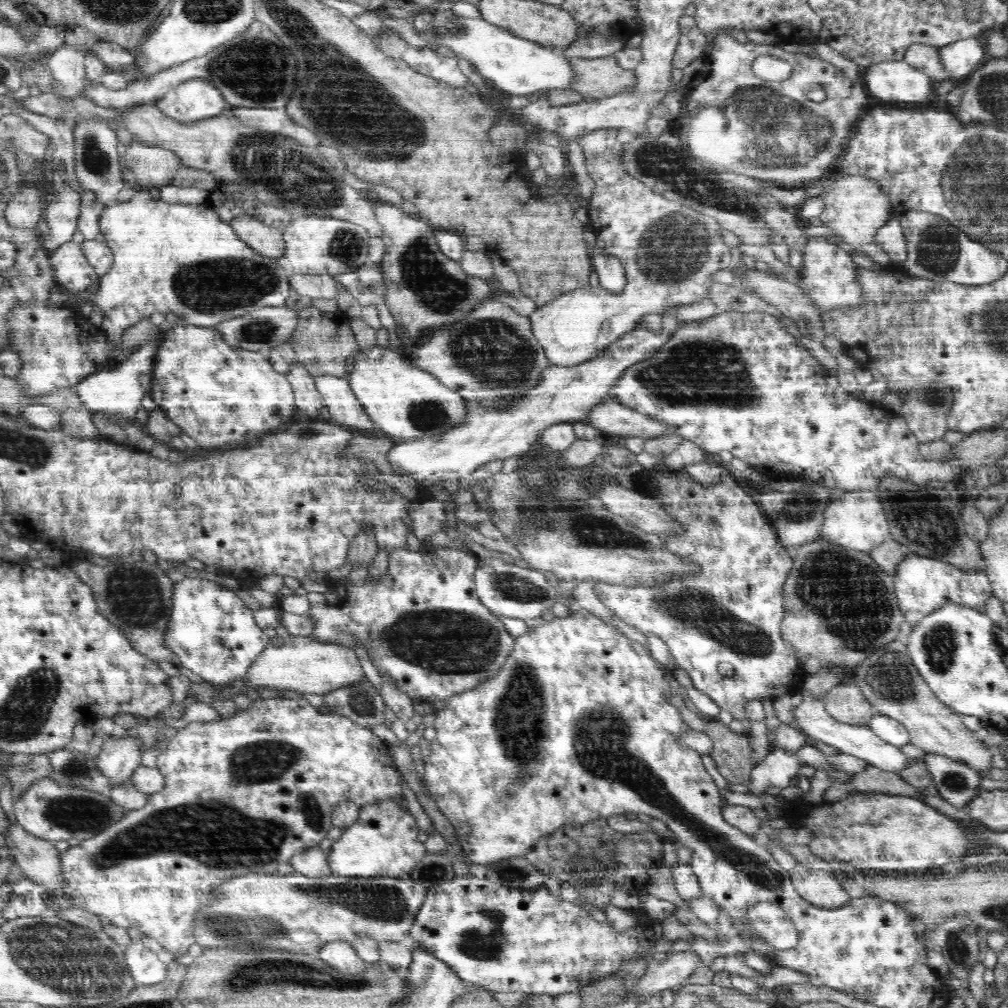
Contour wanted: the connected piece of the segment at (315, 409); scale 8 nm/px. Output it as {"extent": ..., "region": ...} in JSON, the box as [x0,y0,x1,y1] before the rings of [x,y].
{"extent":[285,363,324,416],"region":[[[294,363],[285,375],[294,393],[296,408],[303,410],[308,416],[318,416],[324,401],[307,368],[303,364]]]}

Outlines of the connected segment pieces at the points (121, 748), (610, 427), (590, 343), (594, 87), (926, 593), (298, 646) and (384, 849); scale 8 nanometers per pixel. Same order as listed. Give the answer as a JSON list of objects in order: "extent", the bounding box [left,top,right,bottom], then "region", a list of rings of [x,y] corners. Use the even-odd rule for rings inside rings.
[{"extent":[96,734,141,784],"region":[[[127,734],[122,737],[111,736],[104,744],[96,759],[96,766],[112,784],[128,780],[141,765],[141,741]]]},{"extent":[583,399,676,440],"region":[[[614,399],[596,404],[583,422],[596,427],[604,437],[637,436],[646,440],[667,433],[676,435],[676,428],[668,427],[664,421],[644,415]]]},{"extent":[529,129,732,366],"region":[[[598,129],[576,138],[585,156],[585,166],[590,178],[596,183],[590,199],[589,228],[595,236],[603,240],[603,250],[612,253],[623,264],[627,283],[619,293],[612,293],[597,287],[586,285],[538,307],[529,316],[532,333],[546,353],[550,365],[574,366],[596,358],[610,344],[614,344],[620,336],[633,332],[643,326],[642,316],[661,314],[672,308],[680,308],[684,304],[694,304],[706,299],[708,288],[712,284],[712,274],[726,269],[732,260],[730,247],[724,243],[720,234],[722,227],[712,216],[700,214],[677,201],[668,201],[664,196],[649,190],[649,187],[626,173],[620,161],[620,148],[625,147],[629,135],[616,129]]]},{"extent":[570,56,636,99],"region":[[[614,56],[604,58],[592,58],[590,60],[582,58],[570,58],[570,69],[574,71],[574,84],[572,84],[572,93],[578,98],[596,98],[603,99],[612,95],[620,94],[630,90],[636,84],[636,75],[634,70],[625,70],[620,68],[618,61]]]},{"extent":[892,555,994,626],"region":[[[909,555],[892,575],[893,588],[904,620],[912,626],[923,616],[934,612],[947,603],[976,607],[985,612],[988,598],[994,598],[990,580],[984,570],[960,570],[952,564],[943,563],[928,557]]]},{"extent":[238,635,365,694],"region":[[[304,635],[276,636],[252,664],[247,675],[238,681],[252,690],[293,690],[294,692],[318,694],[358,684],[365,678],[364,671],[354,649],[339,644],[324,643]]]},{"extent":[327,802,428,879],"region":[[[380,802],[359,808],[359,820],[353,822],[341,837],[334,841],[327,854],[330,874],[343,877],[392,877],[407,879],[414,866],[428,853],[418,840],[420,829],[416,819],[399,802]]]}]

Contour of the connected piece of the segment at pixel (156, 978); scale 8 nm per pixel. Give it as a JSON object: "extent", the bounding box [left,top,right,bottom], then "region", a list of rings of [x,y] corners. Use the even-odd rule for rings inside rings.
{"extent":[123,940,169,986],"region":[[[140,940],[132,941],[130,945],[123,947],[123,951],[124,960],[136,981],[136,986],[153,985],[166,980],[169,967]]]}

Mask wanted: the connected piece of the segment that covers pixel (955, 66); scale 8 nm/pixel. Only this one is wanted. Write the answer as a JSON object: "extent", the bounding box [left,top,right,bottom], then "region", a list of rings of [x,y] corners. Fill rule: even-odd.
{"extent":[940,37,985,80],"region":[[[976,37],[943,46],[940,52],[944,69],[954,80],[968,77],[984,63],[985,58],[984,46]]]}

